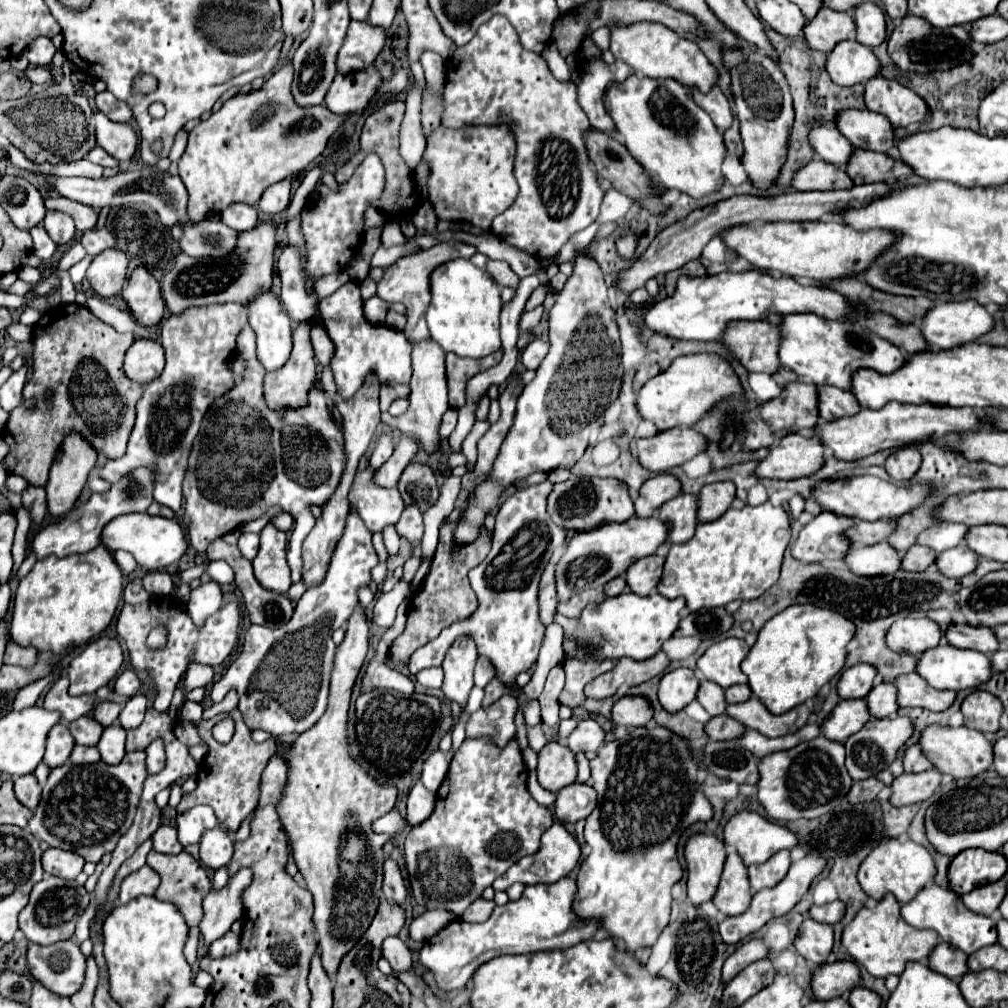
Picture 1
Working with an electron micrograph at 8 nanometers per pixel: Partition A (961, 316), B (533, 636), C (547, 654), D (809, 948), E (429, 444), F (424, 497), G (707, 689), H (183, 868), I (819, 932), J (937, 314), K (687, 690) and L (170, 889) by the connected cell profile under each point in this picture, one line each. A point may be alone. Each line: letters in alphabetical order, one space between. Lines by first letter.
A J
B
C
D I
E
F
G
H L
K

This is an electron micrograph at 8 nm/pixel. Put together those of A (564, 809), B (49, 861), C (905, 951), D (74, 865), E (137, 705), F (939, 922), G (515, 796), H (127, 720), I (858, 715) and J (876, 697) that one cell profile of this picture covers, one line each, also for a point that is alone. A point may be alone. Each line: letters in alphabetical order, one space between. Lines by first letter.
A
B D
C
E H
F
G
I
J

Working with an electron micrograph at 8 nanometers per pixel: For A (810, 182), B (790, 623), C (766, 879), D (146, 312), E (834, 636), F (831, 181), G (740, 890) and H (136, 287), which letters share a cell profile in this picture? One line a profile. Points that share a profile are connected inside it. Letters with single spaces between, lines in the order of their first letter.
A F
B E
C
D H
G

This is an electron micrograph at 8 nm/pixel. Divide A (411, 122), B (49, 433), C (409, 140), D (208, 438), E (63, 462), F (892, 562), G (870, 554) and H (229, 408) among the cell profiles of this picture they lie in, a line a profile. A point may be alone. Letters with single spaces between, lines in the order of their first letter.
A C
B
D H
E
F G

